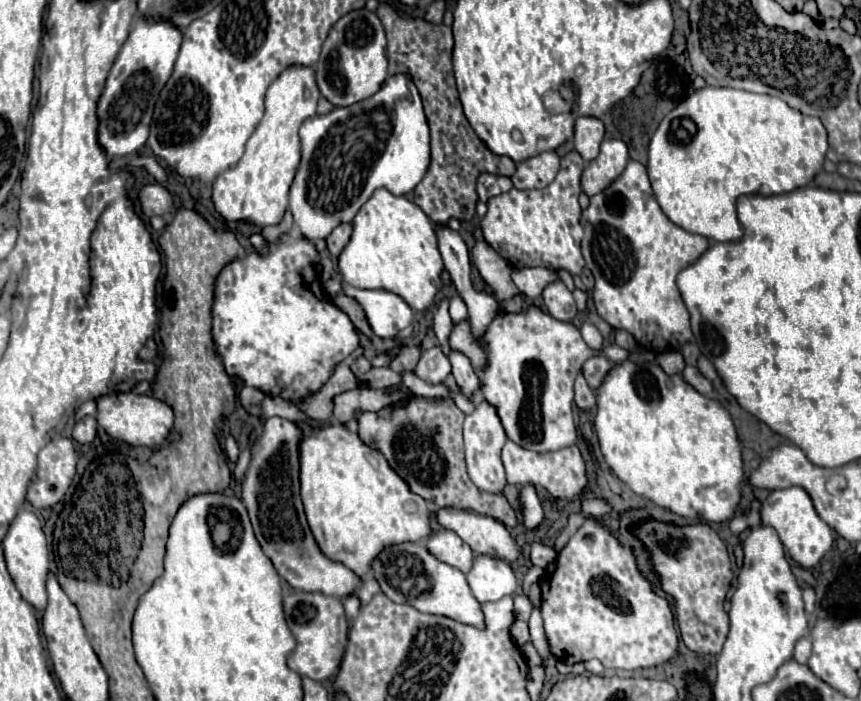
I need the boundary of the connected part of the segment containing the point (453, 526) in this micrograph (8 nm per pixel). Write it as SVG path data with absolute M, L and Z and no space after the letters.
M437 508L435 520L443 528L453 530L461 540L465 540L475 554L495 556L509 562L519 558L519 550L513 536L499 520L491 516L453 508Z

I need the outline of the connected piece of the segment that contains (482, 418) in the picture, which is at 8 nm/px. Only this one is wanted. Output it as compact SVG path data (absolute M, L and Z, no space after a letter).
M481 402L473 414L465 416L463 422L463 438L465 438L465 460L467 460L467 472L473 484L483 492L503 492L505 488L505 470L501 464L501 448L507 442L505 430L501 426L501 420L495 412L495 408L487 402Z

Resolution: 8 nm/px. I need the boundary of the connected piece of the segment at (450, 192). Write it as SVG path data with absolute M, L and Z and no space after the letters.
M379 4L377 16L381 18L381 24L387 34L389 76L409 74L413 78L413 84L421 94L425 116L431 128L431 164L425 178L415 186L415 204L435 224L447 224L451 216L475 216L477 176L481 172L511 176L517 166L511 158L493 154L473 132L463 114L451 64L451 28L445 24L429 24L421 18L401 18L387 4Z

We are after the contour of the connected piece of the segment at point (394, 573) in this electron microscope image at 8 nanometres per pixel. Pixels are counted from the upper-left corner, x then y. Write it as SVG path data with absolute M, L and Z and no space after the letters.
M405 542L405 544L385 548L373 560L373 576L377 578L381 592L397 604L413 606L415 610L425 614L447 616L451 620L475 626L479 630L485 628L485 616L483 616L481 604L473 596L465 580L465 574L445 562L439 562L433 554L429 554L425 546Z

